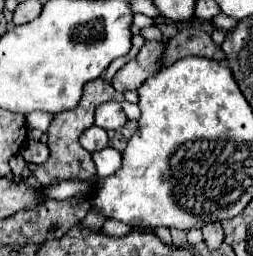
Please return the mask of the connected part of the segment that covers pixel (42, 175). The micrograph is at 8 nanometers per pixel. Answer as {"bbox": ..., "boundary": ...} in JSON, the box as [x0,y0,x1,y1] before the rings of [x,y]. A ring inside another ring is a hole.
{"bbox":[35,78,117,186],"boundary":[[[95,78],[95,82],[87,82],[85,90],[83,90],[83,98],[79,100],[79,106],[75,106],[75,110],[65,110],[53,116],[51,126],[47,130],[49,134],[49,160],[41,166],[37,166],[35,170],[35,178],[41,186],[51,184],[51,182],[61,182],[67,178],[93,178],[95,176],[95,164],[91,160],[91,154],[87,150],[83,150],[83,146],[79,144],[79,134],[83,130],[87,130],[89,126],[93,126],[93,116],[95,116],[95,108],[103,102],[113,100],[117,94],[111,86],[111,82],[107,82],[105,78]]]}

